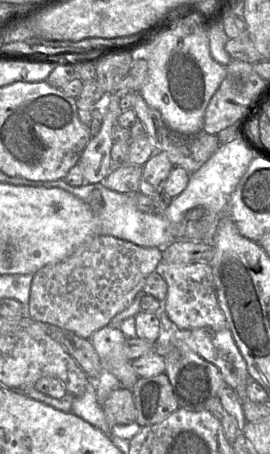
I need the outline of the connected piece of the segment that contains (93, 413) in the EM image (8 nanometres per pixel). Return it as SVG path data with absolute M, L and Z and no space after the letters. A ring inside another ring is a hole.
M90 380L84 394L72 399L71 412L105 435L111 436L111 426L106 420L102 404L98 402L96 396L95 381Z

